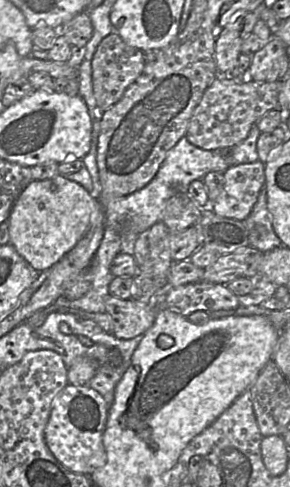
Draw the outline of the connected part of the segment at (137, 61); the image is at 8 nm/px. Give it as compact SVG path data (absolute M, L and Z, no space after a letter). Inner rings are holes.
M116 33L106 36L98 45L91 63L92 91L96 105L103 111L116 104L126 89L139 77L146 64L142 50L126 44Z

